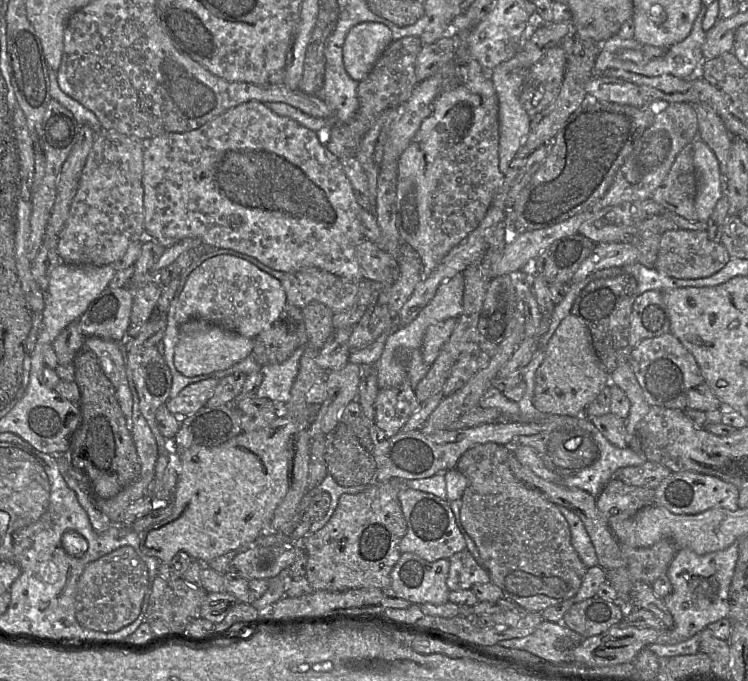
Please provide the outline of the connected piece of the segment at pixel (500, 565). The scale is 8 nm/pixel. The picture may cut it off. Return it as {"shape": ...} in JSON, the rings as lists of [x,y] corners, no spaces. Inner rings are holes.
{"shape":[[[485,443],[469,448],[456,464],[456,470],[467,478],[467,487],[462,495],[462,505],[460,508],[460,521],[467,534],[474,541],[480,556],[480,564],[485,568],[490,576],[490,582],[498,586],[503,597],[516,603],[524,612],[542,612],[546,608],[556,605],[564,600],[573,598],[578,592],[584,579],[587,567],[584,565],[579,555],[571,544],[571,534],[568,522],[557,508],[557,505],[547,500],[539,492],[528,487],[519,481],[511,472],[508,458],[511,446],[499,445],[496,443]]]}

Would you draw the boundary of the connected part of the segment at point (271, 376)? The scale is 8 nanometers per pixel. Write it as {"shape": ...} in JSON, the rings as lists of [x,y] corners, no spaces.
{"shape":[[[306,346],[299,347],[287,360],[280,364],[263,366],[263,380],[255,393],[256,398],[273,402],[280,410],[291,397],[291,388],[299,370],[299,361]]]}

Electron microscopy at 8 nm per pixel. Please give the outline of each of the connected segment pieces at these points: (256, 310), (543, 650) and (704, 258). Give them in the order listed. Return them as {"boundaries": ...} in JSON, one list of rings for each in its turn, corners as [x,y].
{"boundaries":[[[[219,255],[208,259],[187,278],[179,296],[175,311],[178,326],[193,319],[203,320],[228,331],[255,339],[279,317],[286,304],[286,294],[279,280],[256,266],[230,255]]],[[[543,620],[532,634],[522,638],[501,640],[496,644],[506,648],[526,650],[551,662],[573,662],[572,650],[556,648],[556,641],[563,637],[572,638],[576,644],[581,643],[584,639],[562,622]]],[[[671,230],[660,237],[654,269],[676,279],[705,278],[720,271],[730,258],[723,244],[712,241],[706,230]]]]}

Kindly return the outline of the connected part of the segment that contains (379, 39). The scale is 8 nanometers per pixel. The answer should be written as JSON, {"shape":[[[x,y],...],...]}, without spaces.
{"shape":[[[361,23],[355,26],[346,36],[342,50],[347,75],[359,84],[392,41],[391,31],[383,24]]]}

